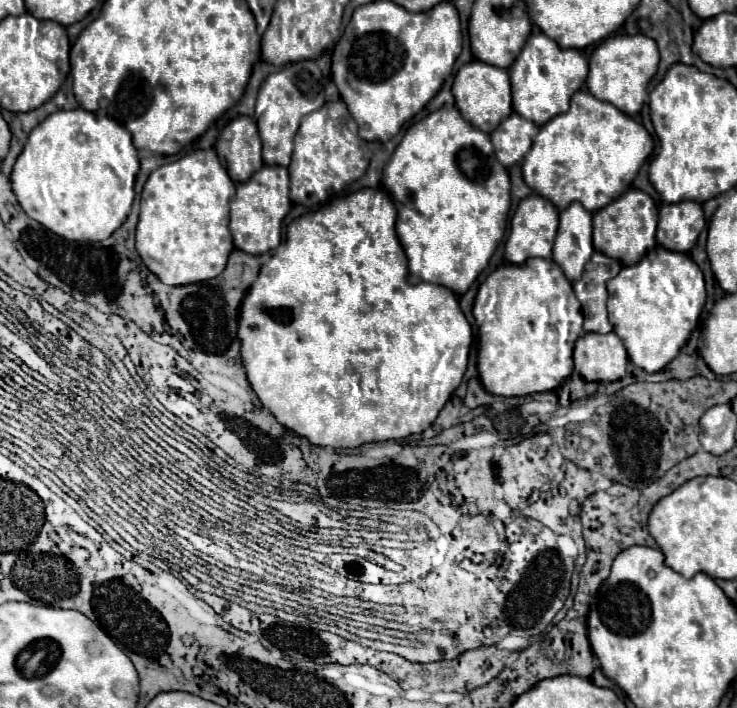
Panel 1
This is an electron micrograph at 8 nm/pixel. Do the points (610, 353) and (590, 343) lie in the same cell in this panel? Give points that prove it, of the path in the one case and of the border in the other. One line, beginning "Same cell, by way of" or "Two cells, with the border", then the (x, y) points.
Same cell, by way of (600, 349)

